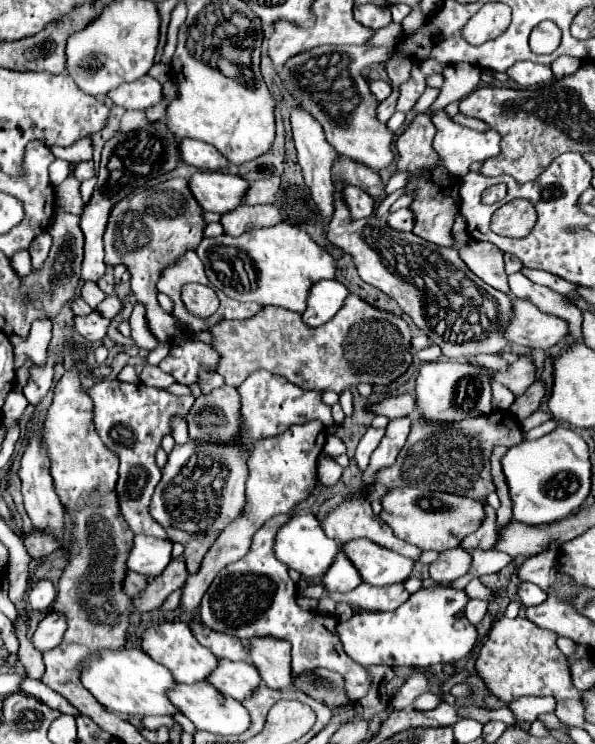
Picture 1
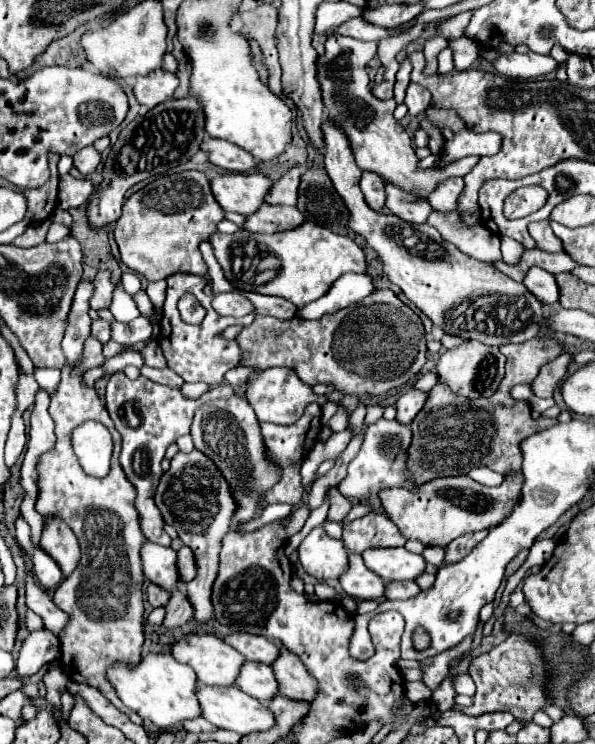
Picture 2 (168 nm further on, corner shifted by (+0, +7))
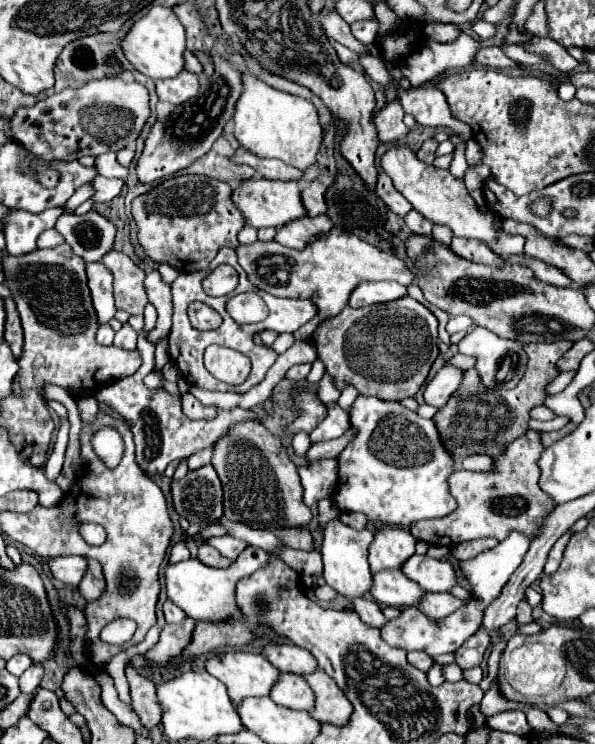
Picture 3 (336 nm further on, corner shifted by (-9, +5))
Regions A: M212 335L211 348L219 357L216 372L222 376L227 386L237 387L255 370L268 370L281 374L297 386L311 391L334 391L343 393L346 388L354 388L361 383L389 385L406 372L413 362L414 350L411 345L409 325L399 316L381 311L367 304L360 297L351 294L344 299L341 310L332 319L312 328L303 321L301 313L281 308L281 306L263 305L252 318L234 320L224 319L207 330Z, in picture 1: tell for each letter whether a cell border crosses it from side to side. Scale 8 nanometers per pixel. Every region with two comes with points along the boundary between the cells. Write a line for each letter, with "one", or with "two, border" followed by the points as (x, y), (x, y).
A: one

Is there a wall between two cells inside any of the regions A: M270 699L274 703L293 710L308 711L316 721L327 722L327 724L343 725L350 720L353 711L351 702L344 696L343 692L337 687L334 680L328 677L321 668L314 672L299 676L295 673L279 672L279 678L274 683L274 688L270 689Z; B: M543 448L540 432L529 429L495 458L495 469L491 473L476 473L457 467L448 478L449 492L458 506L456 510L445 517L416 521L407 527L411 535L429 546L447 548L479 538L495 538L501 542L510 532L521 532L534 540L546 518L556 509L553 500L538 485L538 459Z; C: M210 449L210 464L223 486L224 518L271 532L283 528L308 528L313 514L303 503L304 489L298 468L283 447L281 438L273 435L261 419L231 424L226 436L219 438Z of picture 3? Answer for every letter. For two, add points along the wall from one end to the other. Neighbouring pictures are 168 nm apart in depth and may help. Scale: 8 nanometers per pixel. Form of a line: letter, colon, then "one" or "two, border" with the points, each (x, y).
A: two, border (303, 676), (302, 678), (310, 686), (313, 694), (313, 706), (307, 710)
B: one
C: one

